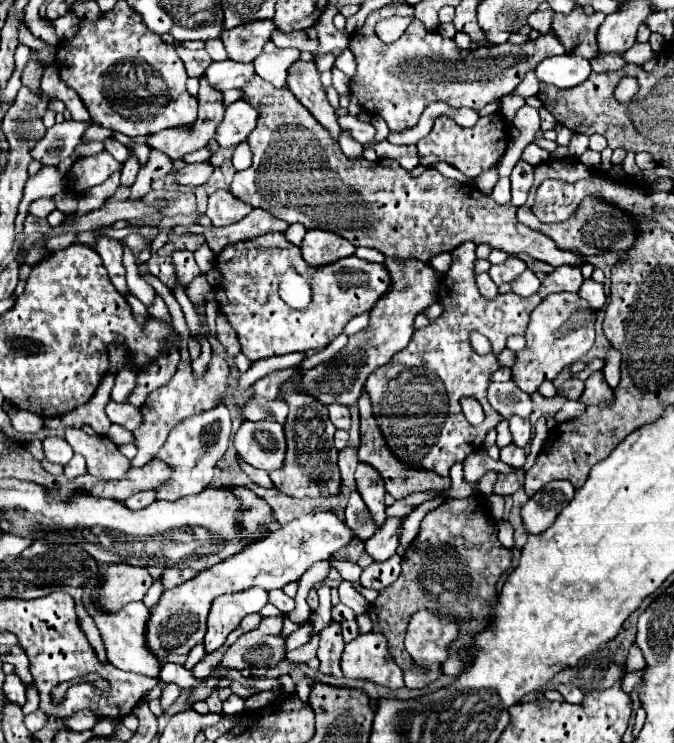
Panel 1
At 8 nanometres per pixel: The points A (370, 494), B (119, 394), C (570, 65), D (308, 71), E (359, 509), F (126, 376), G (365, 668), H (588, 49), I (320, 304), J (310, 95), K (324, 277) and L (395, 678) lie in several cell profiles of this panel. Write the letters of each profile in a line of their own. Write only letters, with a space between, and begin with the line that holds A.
A
B F
C
D J
E
G L
H
I K

